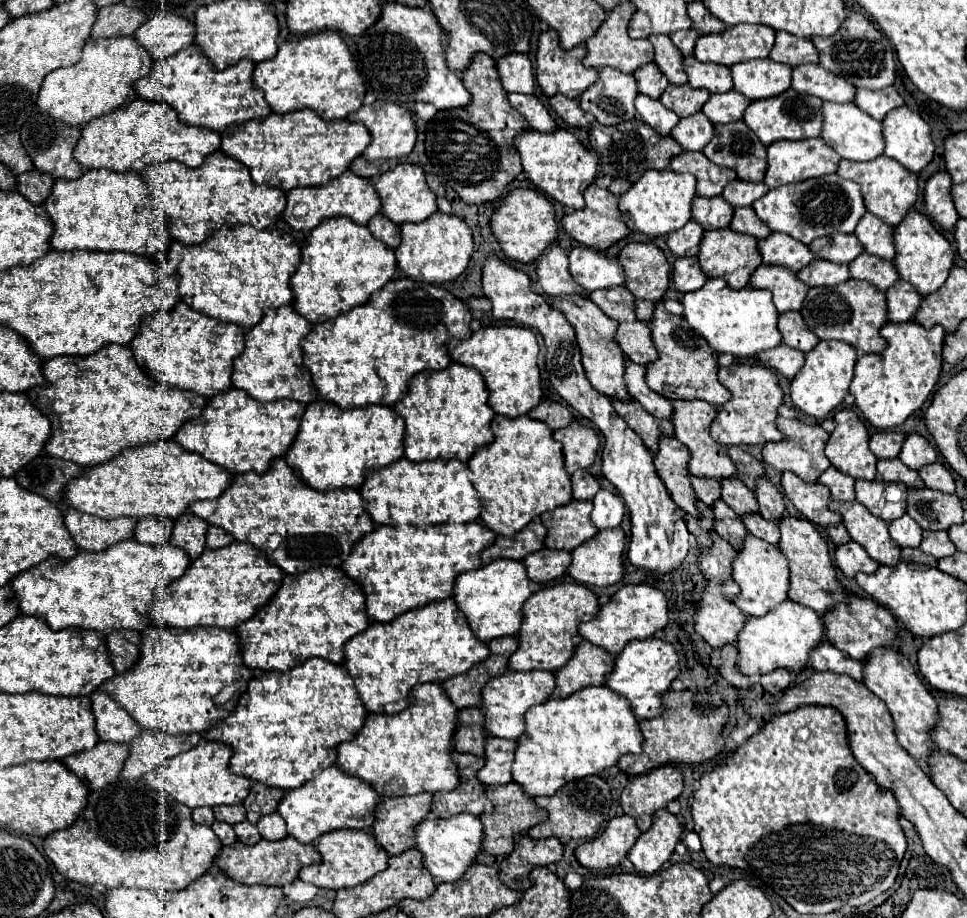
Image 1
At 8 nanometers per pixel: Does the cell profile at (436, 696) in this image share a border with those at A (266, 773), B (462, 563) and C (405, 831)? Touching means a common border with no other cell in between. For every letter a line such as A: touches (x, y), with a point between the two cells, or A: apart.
A: touches (350, 739)
B: apart
C: touches (407, 794)

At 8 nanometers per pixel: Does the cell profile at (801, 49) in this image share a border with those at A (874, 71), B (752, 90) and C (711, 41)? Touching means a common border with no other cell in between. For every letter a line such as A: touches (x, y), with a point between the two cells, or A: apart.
A: touches (815, 49)
B: touches (779, 62)
C: touches (772, 45)

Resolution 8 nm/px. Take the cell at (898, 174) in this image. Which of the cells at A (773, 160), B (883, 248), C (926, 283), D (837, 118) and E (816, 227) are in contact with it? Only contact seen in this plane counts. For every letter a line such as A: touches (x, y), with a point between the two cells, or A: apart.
A: touches (837, 165)
B: touches (880, 219)
C: touches (902, 219)
D: touches (862, 161)
E: touches (858, 186)

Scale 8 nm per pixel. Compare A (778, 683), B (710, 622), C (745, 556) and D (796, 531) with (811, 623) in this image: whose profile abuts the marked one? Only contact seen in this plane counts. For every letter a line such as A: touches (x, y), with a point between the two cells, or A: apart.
A: touches (773, 670)
B: touches (739, 630)
C: touches (768, 611)
D: touches (804, 606)

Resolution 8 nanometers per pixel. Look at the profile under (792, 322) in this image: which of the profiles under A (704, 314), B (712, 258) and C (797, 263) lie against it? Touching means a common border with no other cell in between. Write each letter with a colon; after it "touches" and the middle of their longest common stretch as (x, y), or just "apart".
A: touches (778, 329)
B: apart
C: apart

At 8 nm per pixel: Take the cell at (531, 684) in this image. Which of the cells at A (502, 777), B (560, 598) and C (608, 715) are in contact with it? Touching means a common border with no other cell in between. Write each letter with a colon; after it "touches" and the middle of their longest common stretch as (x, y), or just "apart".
A: touches (501, 737)
B: touches (530, 670)
C: touches (525, 712)

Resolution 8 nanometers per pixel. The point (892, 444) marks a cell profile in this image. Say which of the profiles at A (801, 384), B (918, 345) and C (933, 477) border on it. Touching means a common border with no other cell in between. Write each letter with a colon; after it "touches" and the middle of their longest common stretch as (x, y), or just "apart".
A: apart
B: touches (883, 429)
C: apart

